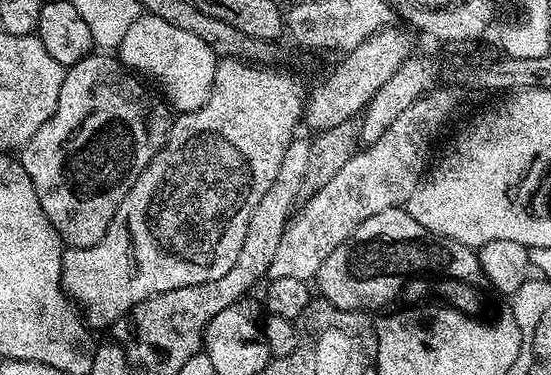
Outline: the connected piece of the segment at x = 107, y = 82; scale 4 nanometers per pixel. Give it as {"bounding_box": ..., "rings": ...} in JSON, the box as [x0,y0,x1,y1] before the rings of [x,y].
{"bounding_box":[18,53,170,247],"rings":[[[90,53],[82,61],[78,61],[65,70],[62,93],[58,93],[56,111],[50,117],[50,121],[46,121],[46,125],[42,125],[42,129],[38,129],[38,133],[34,133],[34,137],[30,137],[30,141],[18,152],[20,163],[26,169],[30,181],[34,185],[34,193],[38,193],[38,201],[42,205],[44,215],[50,217],[50,225],[54,225],[54,229],[68,247],[89,247],[102,238],[108,226],[114,221],[114,213],[118,213],[118,205],[122,205],[126,193],[130,193],[134,181],[138,181],[138,177],[152,164],[153,157],[168,142],[170,115],[167,115],[158,104],[152,103],[147,89],[143,87],[145,84],[129,68],[125,67],[119,58],[112,56],[111,59],[108,55],[111,54]]]}

